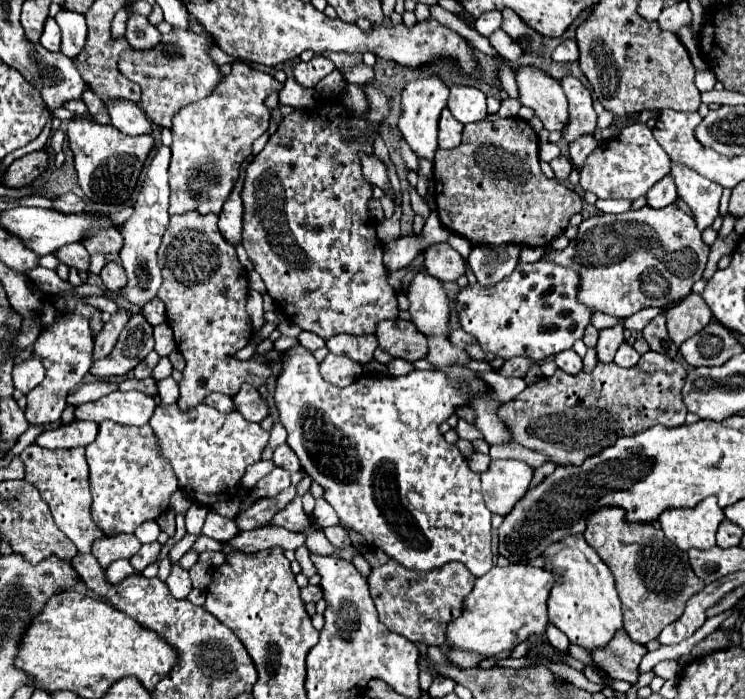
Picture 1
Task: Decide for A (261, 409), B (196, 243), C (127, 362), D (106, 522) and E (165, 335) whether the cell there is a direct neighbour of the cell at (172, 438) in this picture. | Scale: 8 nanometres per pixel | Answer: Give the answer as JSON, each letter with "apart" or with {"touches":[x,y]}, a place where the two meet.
{"A":{"touches":[246,418]},"B":{"touches":[188,408]},"C":"apart","D":{"touches":[162,456]},"E":"apart"}

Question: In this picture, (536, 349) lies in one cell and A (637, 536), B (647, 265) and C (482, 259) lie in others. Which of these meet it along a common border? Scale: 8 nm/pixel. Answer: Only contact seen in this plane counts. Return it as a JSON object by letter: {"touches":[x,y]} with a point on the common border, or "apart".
{"A":"apart","B":{"touches":[578,281]},"C":{"touches":[497,281]}}

